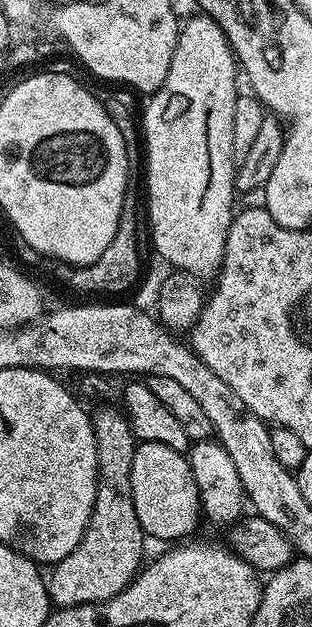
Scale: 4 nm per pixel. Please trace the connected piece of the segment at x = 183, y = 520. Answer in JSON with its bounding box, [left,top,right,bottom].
[133,442,201,544]

